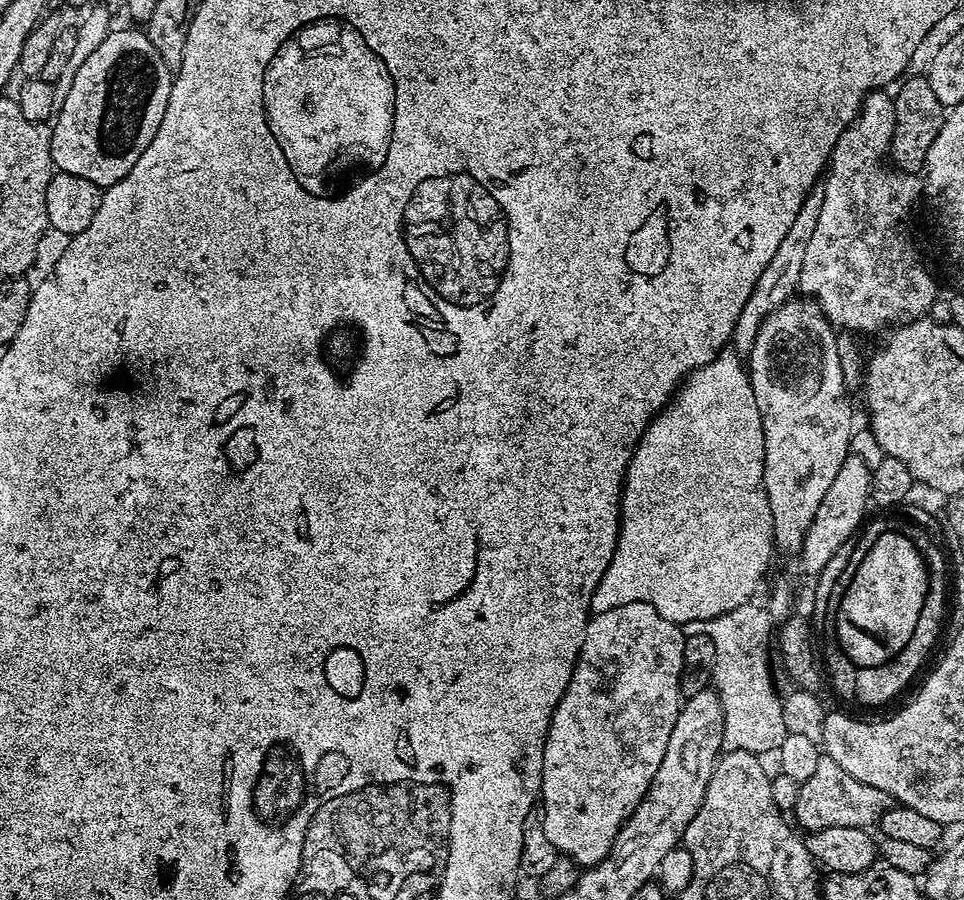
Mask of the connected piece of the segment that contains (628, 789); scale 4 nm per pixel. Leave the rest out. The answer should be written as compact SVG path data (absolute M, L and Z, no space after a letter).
M641 600L623 604L605 612L597 612L588 621L580 657L576 660L572 671L572 681L558 702L556 712L552 716L552 724L548 727L548 740L544 743L542 782L538 797L542 808L544 804L542 823L546 838L550 838L552 845L565 857L580 866L598 864L610 855L619 837L620 829L636 813L636 807L643 802L653 778L658 774L658 766L662 766L662 758L666 754L666 742L670 742L670 734L674 734L674 722L678 722L678 714L682 707L680 675L684 669L684 638L685 633L681 625L670 623L666 618L662 618L662 614L658 614L658 610L654 610L654 606Z

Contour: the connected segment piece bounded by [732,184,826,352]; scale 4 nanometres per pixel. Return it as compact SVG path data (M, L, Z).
M816 185L808 193L808 197L803 200L802 206L799 207L799 214L794 218L793 225L786 232L785 238L782 238L781 245L775 250L774 256L770 258L769 265L762 274L759 275L755 288L743 306L738 322L735 324L733 332L733 347L740 352L747 352L752 348L754 338L757 337L757 331L762 321L774 309L782 305L788 299L791 299L799 289L802 272L803 259L806 256L807 243L810 242L811 235L820 227L821 212L826 207L824 189L821 185Z

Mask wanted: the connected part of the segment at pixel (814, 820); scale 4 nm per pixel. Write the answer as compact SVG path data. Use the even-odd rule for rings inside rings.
M821 755L815 773L808 782L803 785L797 796L794 816L795 823L805 828L805 833L821 832L823 828L836 826L850 826L851 828L863 828L865 830L879 825L880 819L889 808L893 807L894 801L882 790L874 790L866 786L866 782L858 782L858 778L850 778L846 770L838 762L834 762L831 756ZM860 792L868 795L868 816L860 805Z

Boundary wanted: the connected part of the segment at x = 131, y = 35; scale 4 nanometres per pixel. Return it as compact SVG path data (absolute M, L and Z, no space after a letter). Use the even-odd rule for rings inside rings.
M124 28L121 32L109 32L98 50L75 72L70 94L58 105L50 128L53 165L61 172L78 174L78 178L94 182L102 190L126 178L126 174L134 170L138 158L142 158L146 146L150 146L154 134L158 134L158 126L162 126L173 79L166 62L162 62L158 50L154 50L147 31Z

